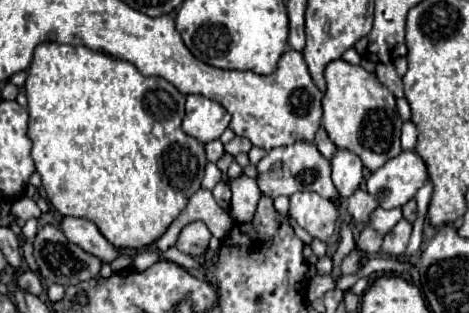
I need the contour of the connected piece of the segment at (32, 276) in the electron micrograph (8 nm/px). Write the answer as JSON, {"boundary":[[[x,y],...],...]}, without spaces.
{"boundary":[[[25,270],[23,274],[19,274],[17,284],[19,284],[19,288],[23,288],[23,290],[35,294],[35,296],[43,294],[43,282],[41,282],[41,278],[35,272],[31,272],[31,270]]]}

